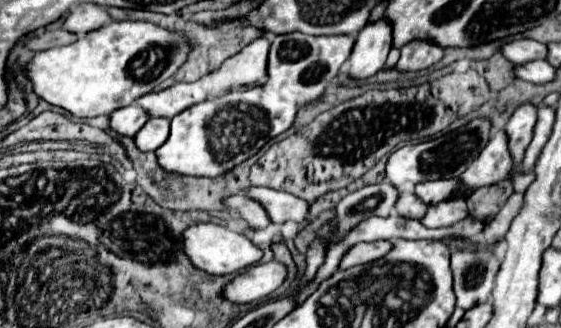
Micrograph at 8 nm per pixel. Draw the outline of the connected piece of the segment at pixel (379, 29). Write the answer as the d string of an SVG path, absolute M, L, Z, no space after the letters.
M382 17L368 23L356 39L352 55L348 59L348 75L356 79L366 79L380 71L386 63L388 51L392 47L392 21Z

